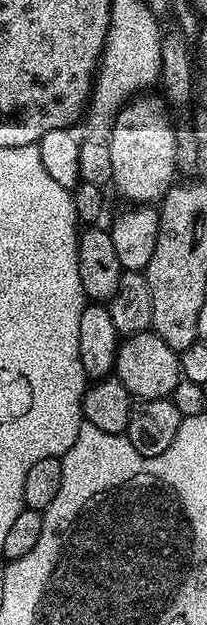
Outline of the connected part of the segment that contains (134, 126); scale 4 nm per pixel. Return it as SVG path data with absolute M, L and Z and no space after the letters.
M140 94L128 100L115 113L110 125L111 137L105 140L109 145L109 158L113 161L111 184L131 206L158 205L177 180L179 163L173 116L162 95L151 95L155 94Z

